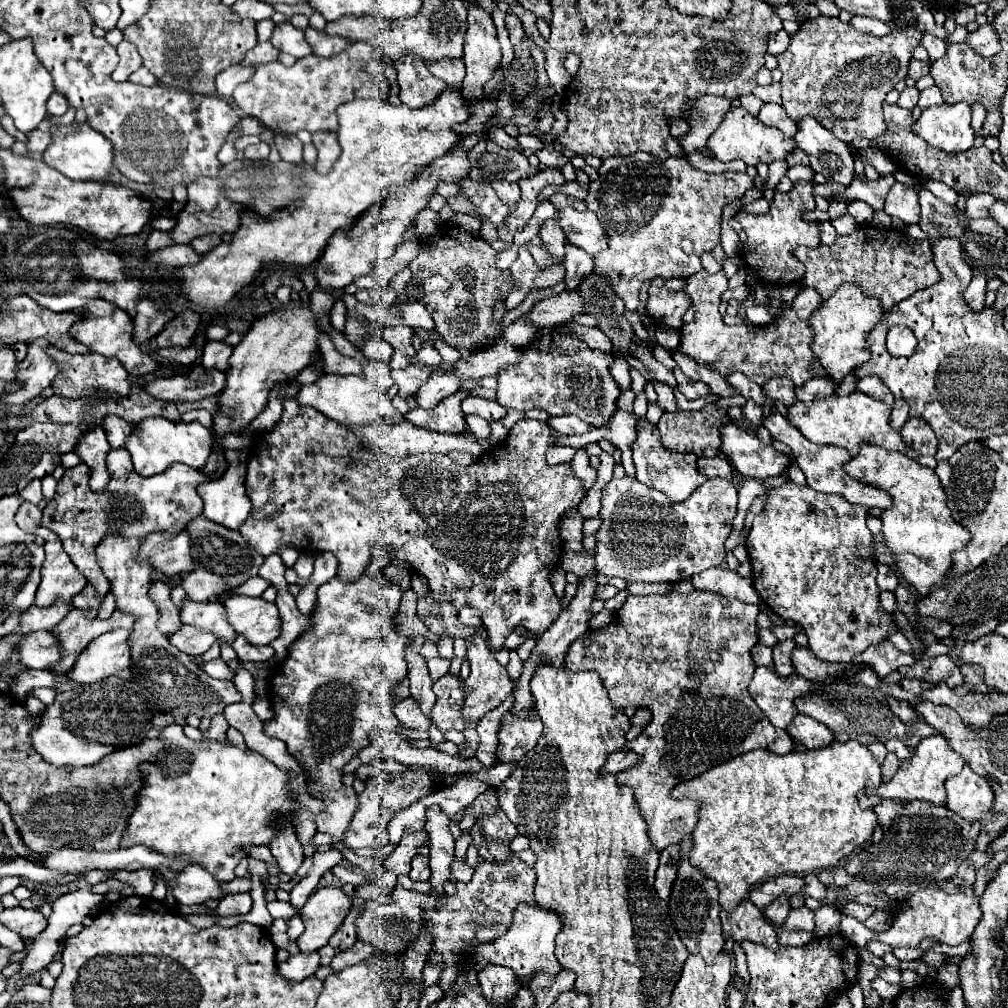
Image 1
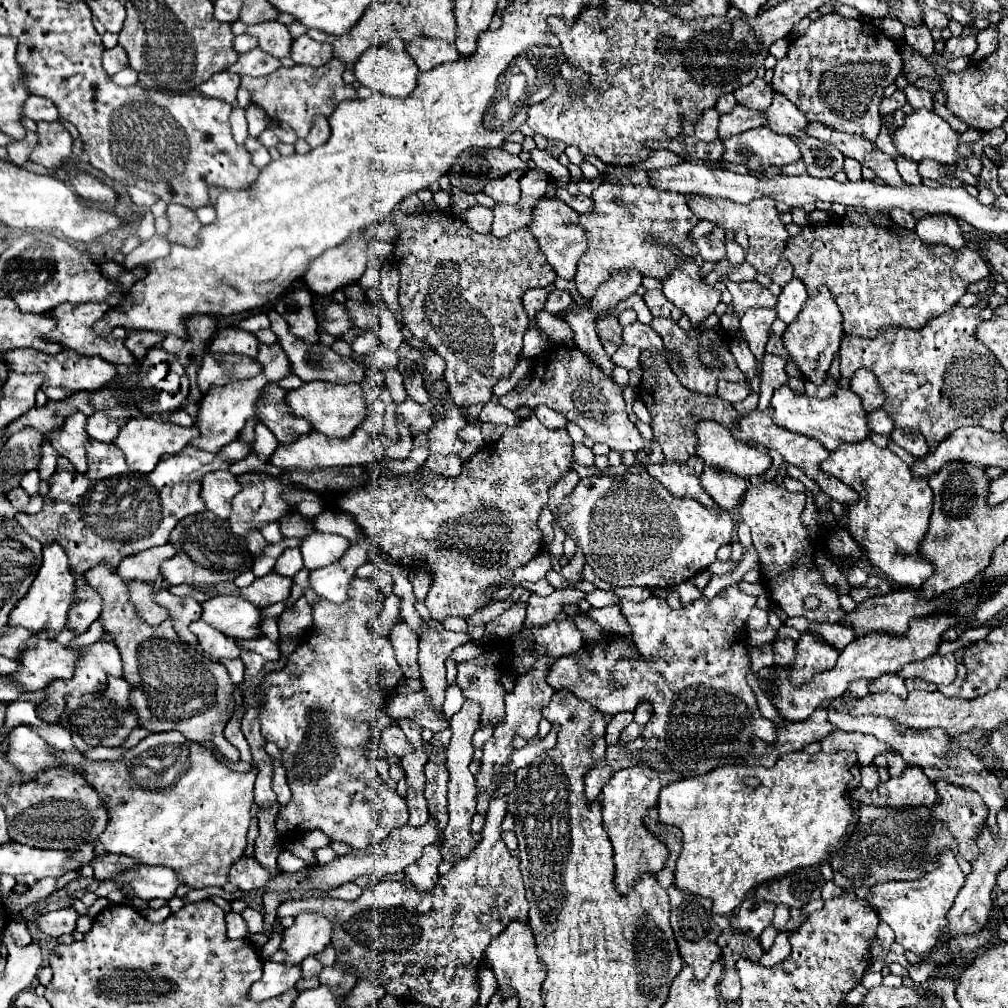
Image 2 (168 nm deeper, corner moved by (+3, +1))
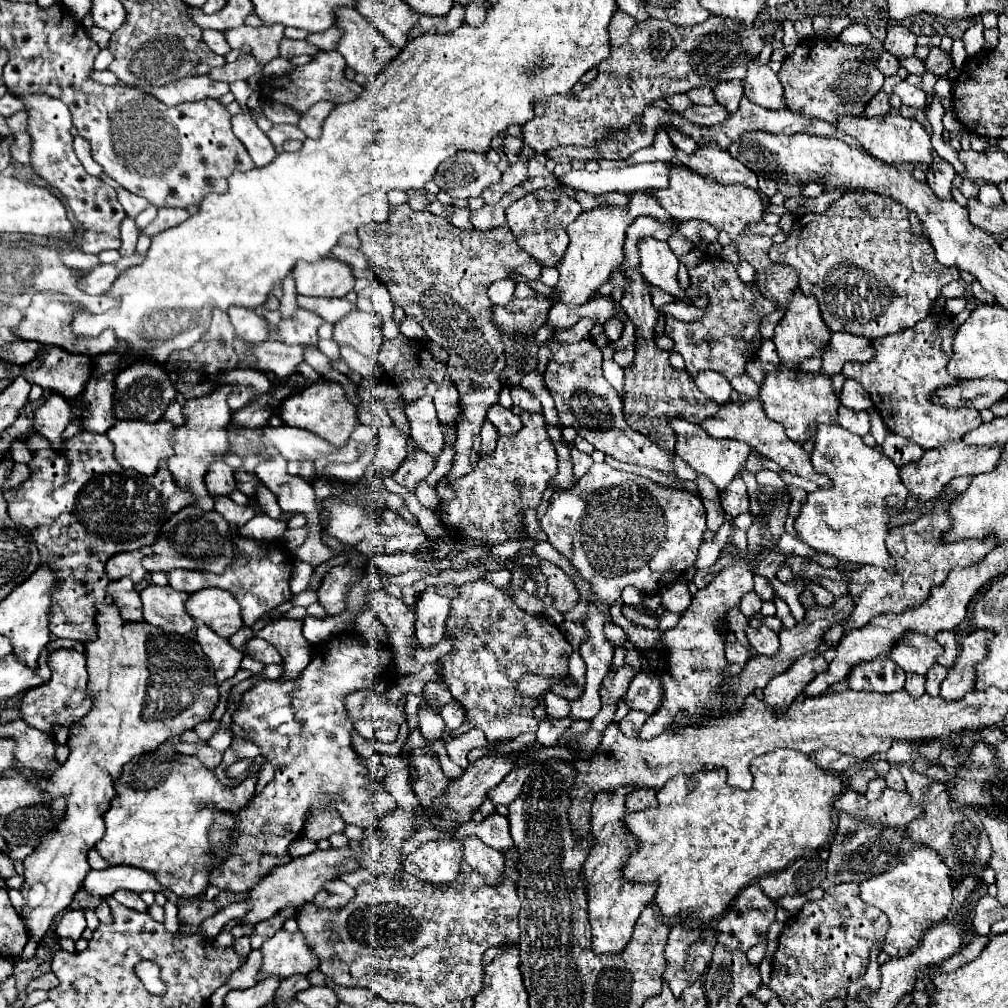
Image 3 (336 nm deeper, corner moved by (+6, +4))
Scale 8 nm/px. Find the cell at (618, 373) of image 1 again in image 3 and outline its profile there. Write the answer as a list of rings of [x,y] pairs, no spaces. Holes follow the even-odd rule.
[[[640,217],[636,219],[636,223],[632,223],[626,231],[626,243],[624,243],[624,263],[620,265],[620,271],[630,271],[630,269],[638,269],[640,265],[640,257],[638,257],[638,241],[642,237],[670,237],[672,229],[658,223],[652,217]]]

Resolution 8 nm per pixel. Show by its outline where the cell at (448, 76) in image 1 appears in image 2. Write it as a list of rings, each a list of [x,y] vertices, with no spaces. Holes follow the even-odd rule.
[[[425,36],[415,38],[413,42],[407,42],[405,52],[413,58],[413,62],[421,72],[427,72],[445,62],[453,62],[459,56],[455,44],[445,44],[443,40],[425,38]]]

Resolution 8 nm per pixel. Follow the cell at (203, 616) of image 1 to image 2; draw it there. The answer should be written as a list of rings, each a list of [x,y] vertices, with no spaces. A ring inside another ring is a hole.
[[[203,620],[193,622],[193,634],[199,638],[201,648],[207,654],[215,656],[217,660],[221,660],[221,658],[239,658],[239,646],[237,646],[237,642],[231,640],[231,638],[227,638],[219,630],[215,630],[207,622],[203,622]]]

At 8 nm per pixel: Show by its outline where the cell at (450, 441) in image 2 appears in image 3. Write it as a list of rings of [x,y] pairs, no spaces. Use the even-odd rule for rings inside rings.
[[[416,449],[414,453],[410,453],[406,457],[406,461],[396,469],[394,479],[402,485],[406,485],[408,489],[414,489],[418,481],[422,481],[432,469],[436,467],[436,461],[430,453],[426,453],[424,449]]]

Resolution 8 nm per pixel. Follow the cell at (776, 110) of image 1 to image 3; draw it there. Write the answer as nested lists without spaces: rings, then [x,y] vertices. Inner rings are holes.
[[[714,103],[710,107],[702,107],[702,105],[694,105],[694,109],[686,111],[684,117],[696,125],[718,125],[722,121],[726,121],[728,117],[728,109],[722,107],[720,103]]]

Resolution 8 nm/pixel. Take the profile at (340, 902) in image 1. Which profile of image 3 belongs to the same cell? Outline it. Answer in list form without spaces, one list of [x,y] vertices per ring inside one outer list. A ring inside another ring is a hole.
[[[280,929],[262,945],[262,953],[264,961],[258,979],[264,979],[268,975],[276,975],[280,979],[286,979],[294,973],[308,975],[318,967],[318,957],[310,953],[310,945],[306,945],[306,937],[302,937],[302,931],[290,933],[286,929]]]

